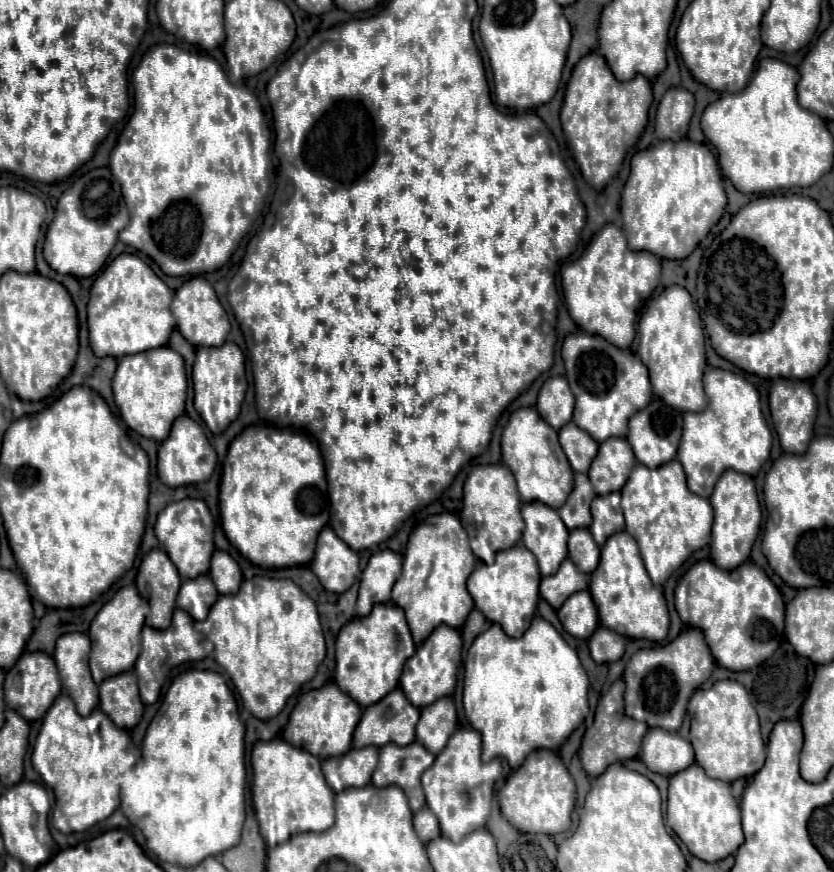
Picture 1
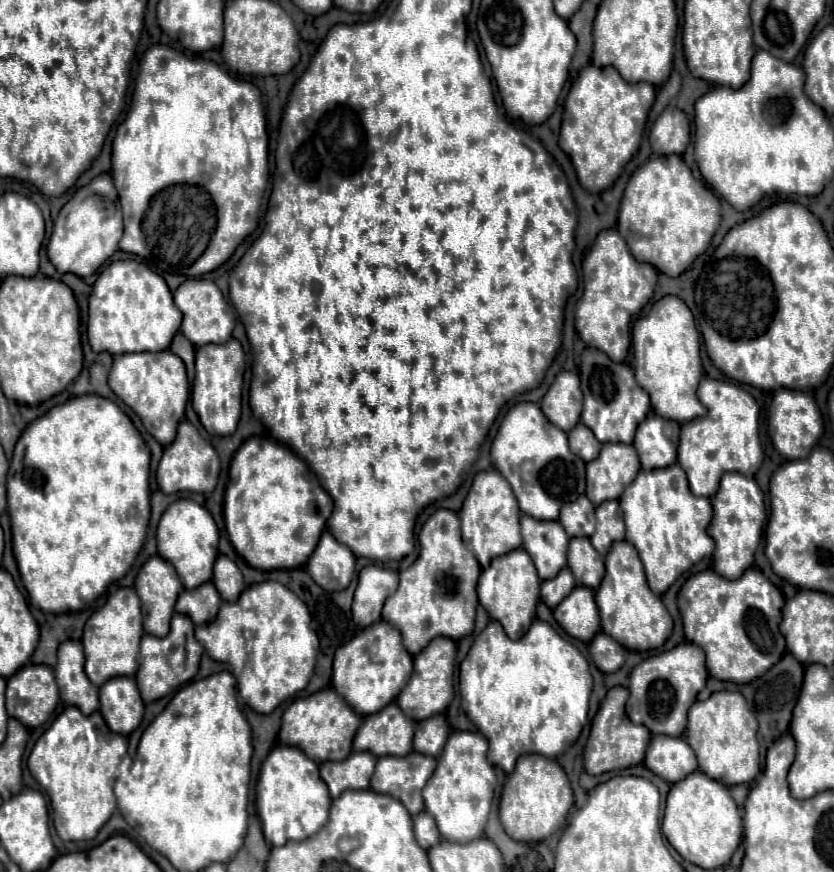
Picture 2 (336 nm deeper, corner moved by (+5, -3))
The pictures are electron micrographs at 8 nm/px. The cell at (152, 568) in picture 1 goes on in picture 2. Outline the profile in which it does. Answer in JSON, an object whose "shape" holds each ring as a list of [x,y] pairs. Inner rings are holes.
{"shape":[[[159,555],[147,559],[135,579],[135,591],[141,599],[143,629],[149,635],[167,635],[173,617],[173,607],[183,589],[173,565]]]}

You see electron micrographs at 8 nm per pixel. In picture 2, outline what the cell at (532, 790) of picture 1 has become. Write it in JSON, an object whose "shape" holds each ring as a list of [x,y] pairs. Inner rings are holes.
{"shape":[[[523,755],[503,785],[499,817],[505,833],[515,841],[543,841],[567,819],[573,805],[573,789],[561,765],[543,755]]]}

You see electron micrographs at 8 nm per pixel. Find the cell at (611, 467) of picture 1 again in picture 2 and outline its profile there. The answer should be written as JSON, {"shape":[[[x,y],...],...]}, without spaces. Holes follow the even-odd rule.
{"shape":[[[605,443],[599,457],[587,463],[587,497],[593,505],[599,505],[607,499],[619,499],[621,491],[635,479],[639,471],[637,451],[627,443]]]}

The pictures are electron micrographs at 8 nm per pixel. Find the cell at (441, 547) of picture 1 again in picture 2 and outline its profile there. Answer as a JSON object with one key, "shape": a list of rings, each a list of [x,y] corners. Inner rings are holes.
{"shape":[[[449,509],[435,511],[419,531],[419,557],[399,573],[399,587],[383,607],[383,619],[401,631],[405,649],[411,655],[417,655],[439,635],[457,641],[473,633],[479,573],[477,559],[463,545],[457,513]],[[447,583],[453,583],[453,587]]]}

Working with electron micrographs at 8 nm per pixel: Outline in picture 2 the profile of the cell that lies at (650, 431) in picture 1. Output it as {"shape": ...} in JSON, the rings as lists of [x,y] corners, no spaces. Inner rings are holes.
{"shape":[[[649,413],[643,423],[639,423],[633,447],[637,449],[641,467],[645,471],[673,465],[677,461],[677,435],[679,423]]]}

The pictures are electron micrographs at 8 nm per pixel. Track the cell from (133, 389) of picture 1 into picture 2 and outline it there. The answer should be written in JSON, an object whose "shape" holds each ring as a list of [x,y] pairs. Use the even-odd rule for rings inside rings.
{"shape":[[[129,353],[117,355],[109,373],[111,391],[143,421],[143,427],[167,447],[173,441],[179,419],[185,415],[185,405],[189,399],[189,381],[183,361],[169,353]]]}

